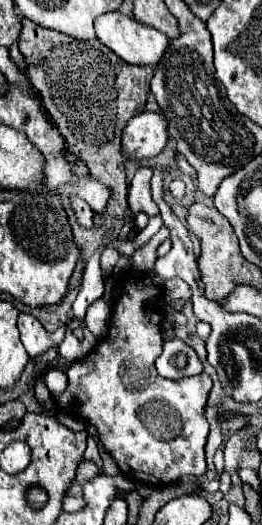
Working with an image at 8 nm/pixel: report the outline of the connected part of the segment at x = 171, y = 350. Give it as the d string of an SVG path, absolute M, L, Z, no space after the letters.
M171 338L163 344L163 354L157 358L157 372L163 378L179 380L183 376L201 374L203 364L191 346L179 338Z

